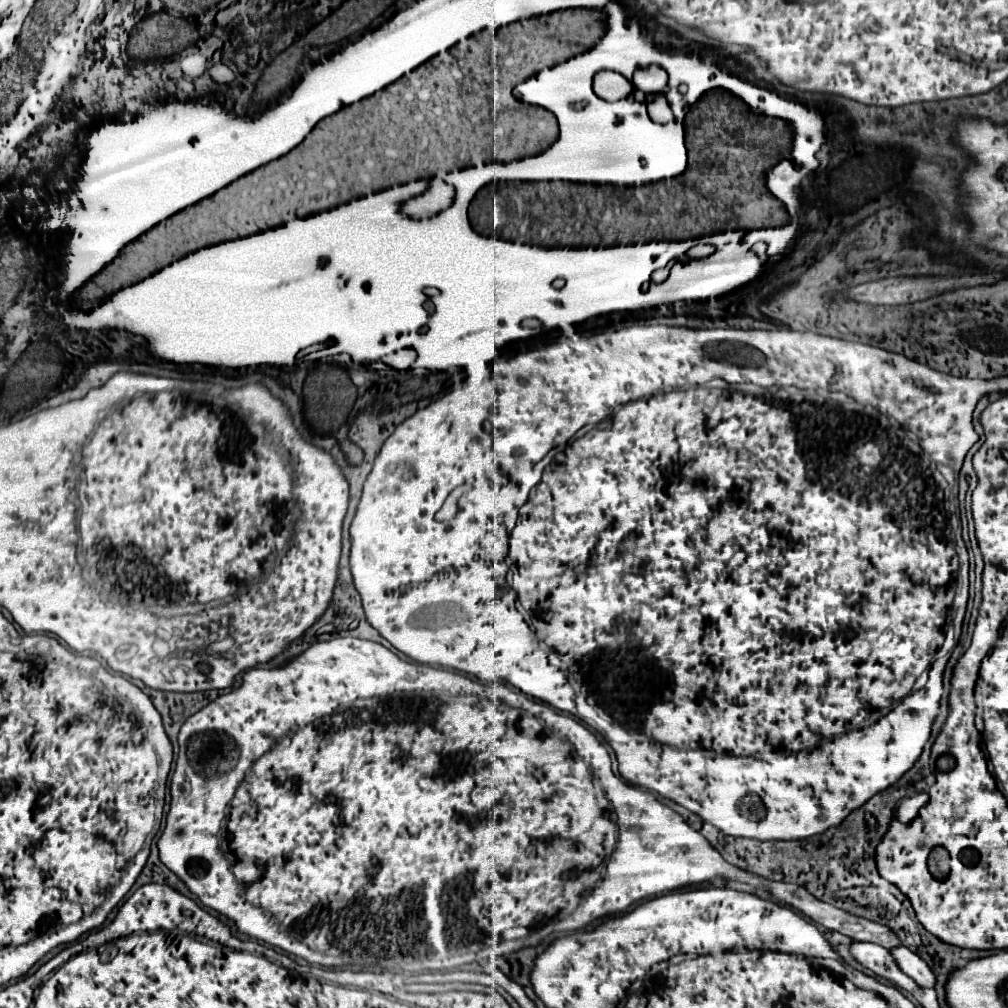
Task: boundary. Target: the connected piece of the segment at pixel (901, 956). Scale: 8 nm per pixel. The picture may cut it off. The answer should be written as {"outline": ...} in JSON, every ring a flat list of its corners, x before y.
{"outline":[[898,946,898,948,890,948,890,954,894,954,894,962,898,964,898,968,902,968,902,972,906,972,918,986,934,988,936,978,926,966,926,962,920,956,916,956,916,952,912,952,906,946]]}

